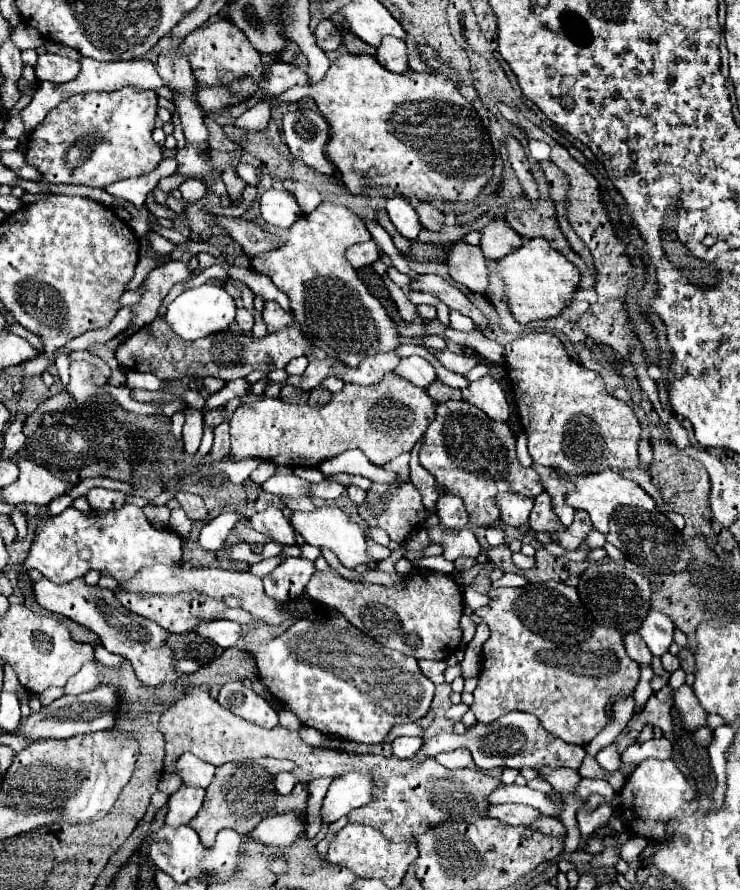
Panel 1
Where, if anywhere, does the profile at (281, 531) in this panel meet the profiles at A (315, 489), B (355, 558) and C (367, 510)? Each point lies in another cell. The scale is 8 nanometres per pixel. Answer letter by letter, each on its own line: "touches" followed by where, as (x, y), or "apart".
A: apart
B: touches (292, 527)
C: apart

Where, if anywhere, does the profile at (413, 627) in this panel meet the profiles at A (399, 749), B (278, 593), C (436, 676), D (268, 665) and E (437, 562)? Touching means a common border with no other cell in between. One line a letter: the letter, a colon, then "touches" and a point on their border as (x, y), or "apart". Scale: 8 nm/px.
A: apart
B: touches (308, 581)
C: touches (432, 659)
D: touches (376, 640)
E: touches (432, 570)

